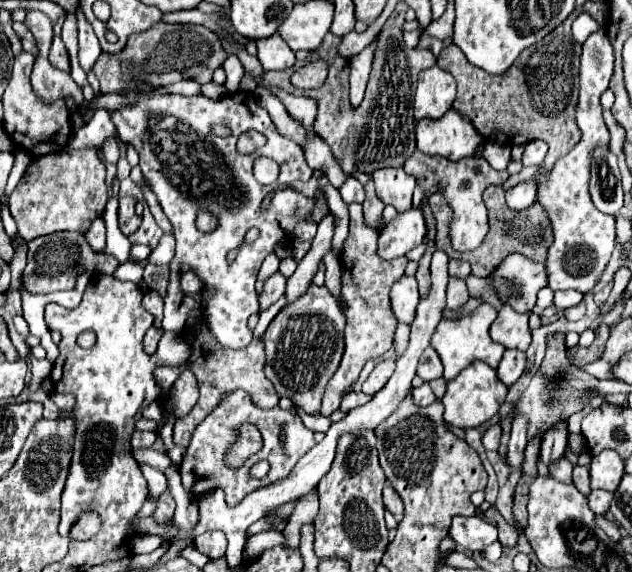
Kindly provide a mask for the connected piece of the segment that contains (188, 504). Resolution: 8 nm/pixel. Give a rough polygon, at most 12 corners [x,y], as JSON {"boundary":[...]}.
{"boundary":[[176,467],[164,471],[176,501],[175,523],[187,533],[197,523],[193,496]]}

